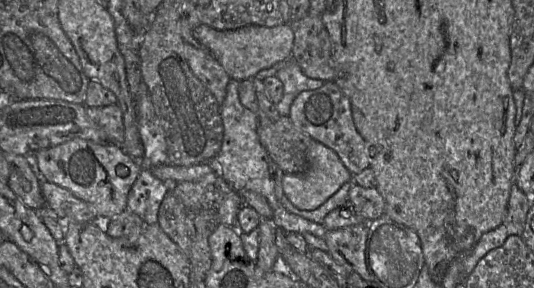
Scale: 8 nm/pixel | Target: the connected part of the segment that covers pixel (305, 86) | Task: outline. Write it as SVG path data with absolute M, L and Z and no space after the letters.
M289 59L288 65L280 69L275 75L283 85L283 97L275 105L275 108L283 117L289 116L291 105L299 93L318 89L325 83L322 80L307 77L295 60Z

